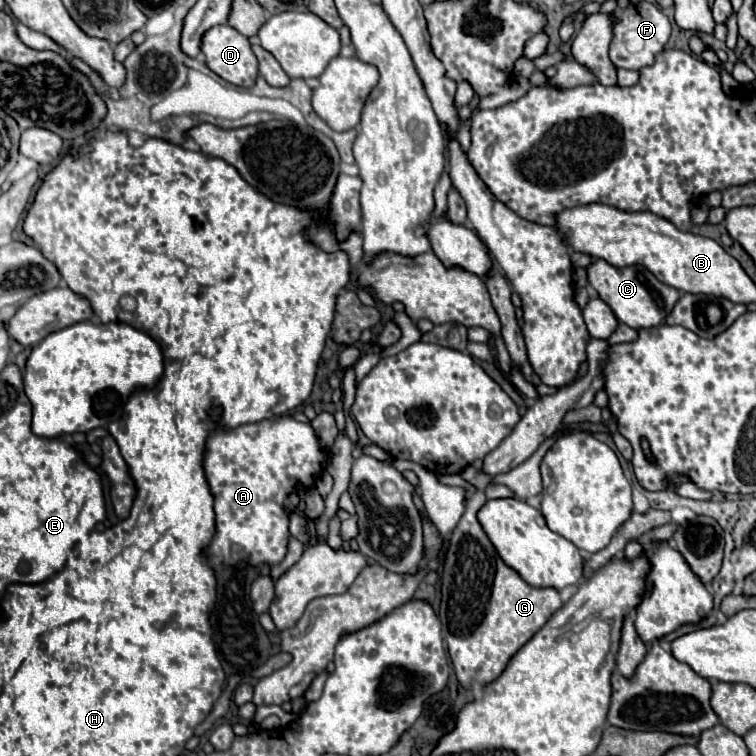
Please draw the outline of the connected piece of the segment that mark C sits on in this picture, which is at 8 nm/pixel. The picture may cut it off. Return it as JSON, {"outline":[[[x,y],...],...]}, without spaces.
{"outline":[[[595,260],[587,266],[587,280],[599,294],[603,302],[611,306],[617,320],[631,328],[653,328],[659,326],[679,300],[679,292],[663,282],[659,282],[645,266],[633,264],[625,268],[615,268],[605,260]]]}

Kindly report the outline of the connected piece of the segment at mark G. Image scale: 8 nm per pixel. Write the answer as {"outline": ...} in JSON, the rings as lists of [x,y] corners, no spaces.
{"outline":[[[473,490],[465,516],[461,516],[457,528],[451,532],[449,546],[443,556],[443,572],[441,572],[441,606],[439,606],[439,620],[441,620],[441,632],[447,642],[449,658],[453,662],[457,680],[469,688],[471,682],[489,684],[489,680],[495,680],[503,670],[505,664],[511,660],[511,656],[563,606],[559,592],[555,588],[535,588],[527,584],[513,568],[509,568],[497,550],[493,548],[491,540],[483,532],[477,512],[487,502],[487,496],[483,490]]]}

